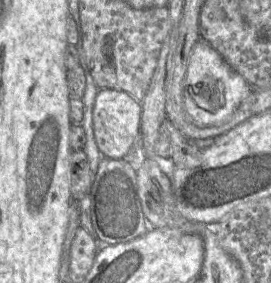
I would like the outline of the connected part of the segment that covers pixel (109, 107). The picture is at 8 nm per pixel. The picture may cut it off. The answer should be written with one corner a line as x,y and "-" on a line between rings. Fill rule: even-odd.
99,89
95,98
92,122
94,137
103,157
124,159
141,137
142,104
127,92
115,89

